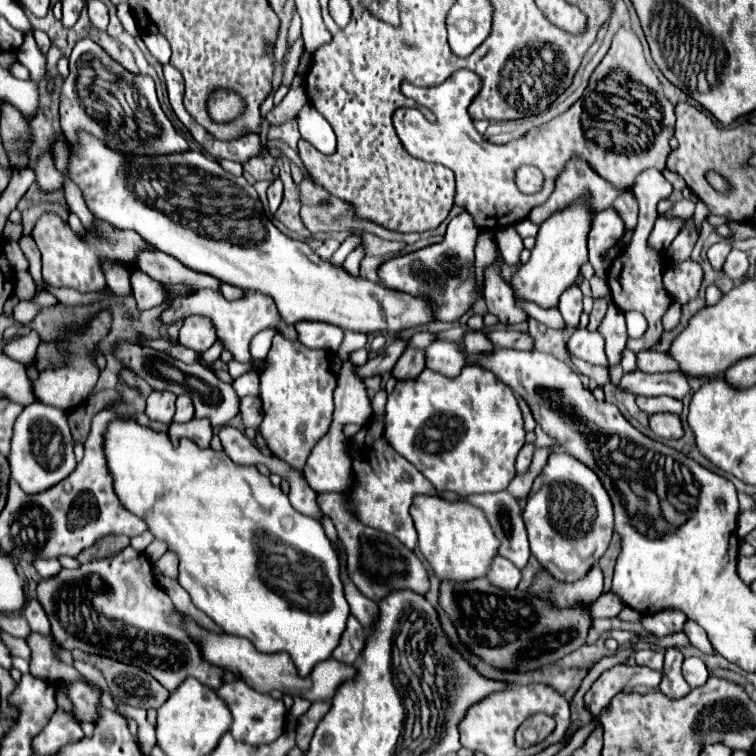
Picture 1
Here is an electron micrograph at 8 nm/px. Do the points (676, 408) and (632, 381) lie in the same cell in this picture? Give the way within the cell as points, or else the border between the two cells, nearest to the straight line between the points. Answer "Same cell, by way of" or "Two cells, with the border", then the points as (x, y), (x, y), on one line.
Two cells, with the border (635, 395), (642, 395), (647, 397), (666, 395), (671, 396), (672, 398), (677, 398), (678, 400), (682, 401)

